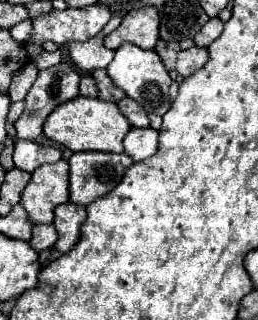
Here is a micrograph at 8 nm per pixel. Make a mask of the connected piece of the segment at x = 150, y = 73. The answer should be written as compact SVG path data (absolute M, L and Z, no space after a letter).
M124 43L120 49L116 49L116 55L112 63L106 67L110 79L132 99L136 99L146 113L164 115L170 109L170 95L168 89L172 85L172 79L162 63L162 59L154 51L144 51L132 43Z

